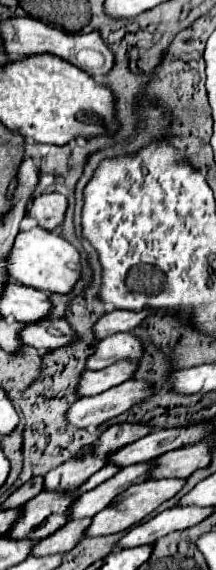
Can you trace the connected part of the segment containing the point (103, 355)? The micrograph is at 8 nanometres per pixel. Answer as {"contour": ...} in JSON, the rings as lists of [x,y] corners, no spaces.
{"contour":[[[112,334],[104,338],[96,352],[88,358],[86,368],[88,370],[102,370],[114,362],[120,360],[140,360],[144,354],[144,344],[134,334]]]}

